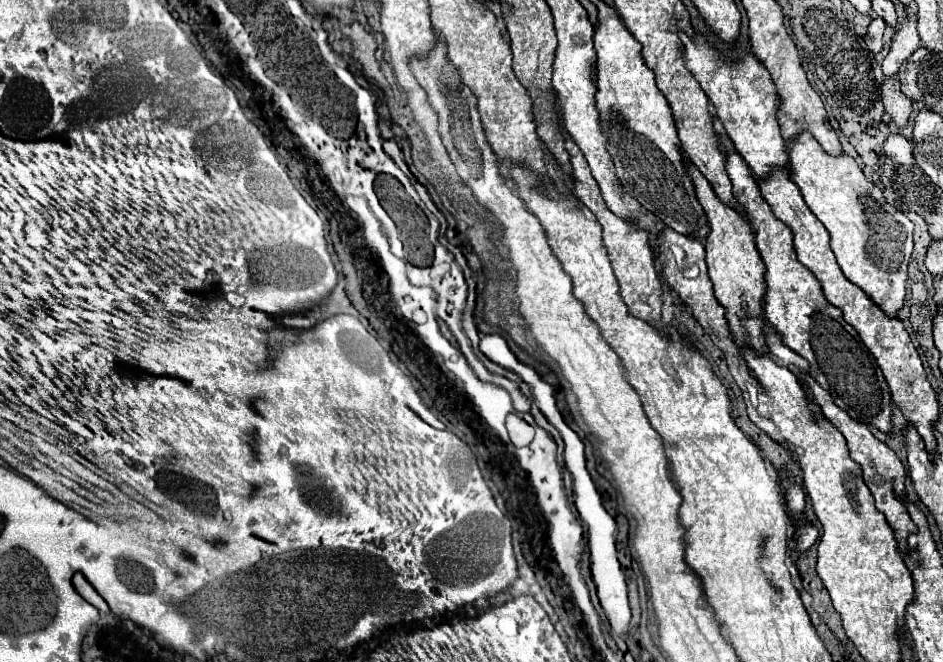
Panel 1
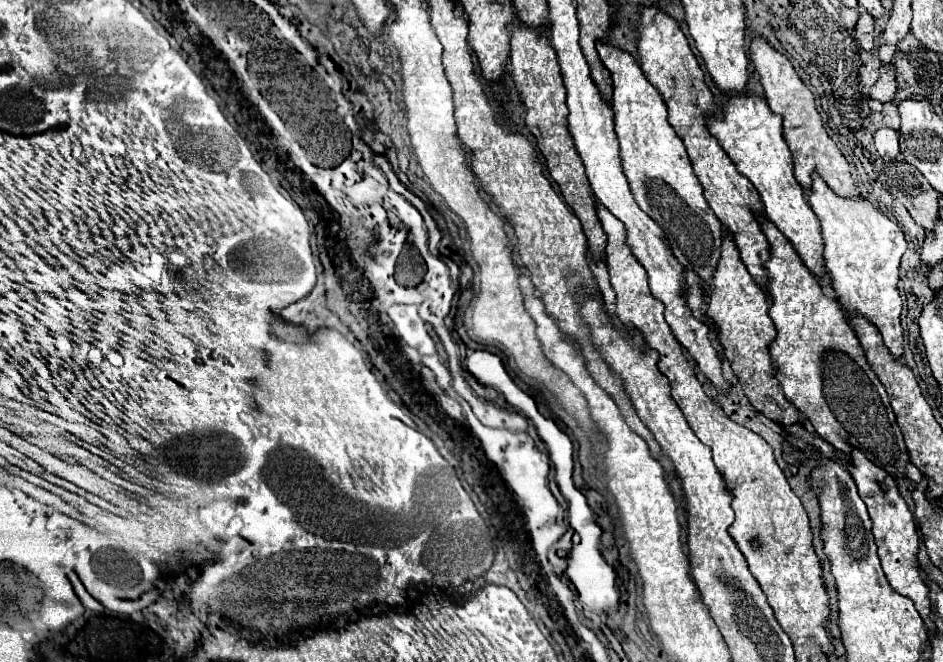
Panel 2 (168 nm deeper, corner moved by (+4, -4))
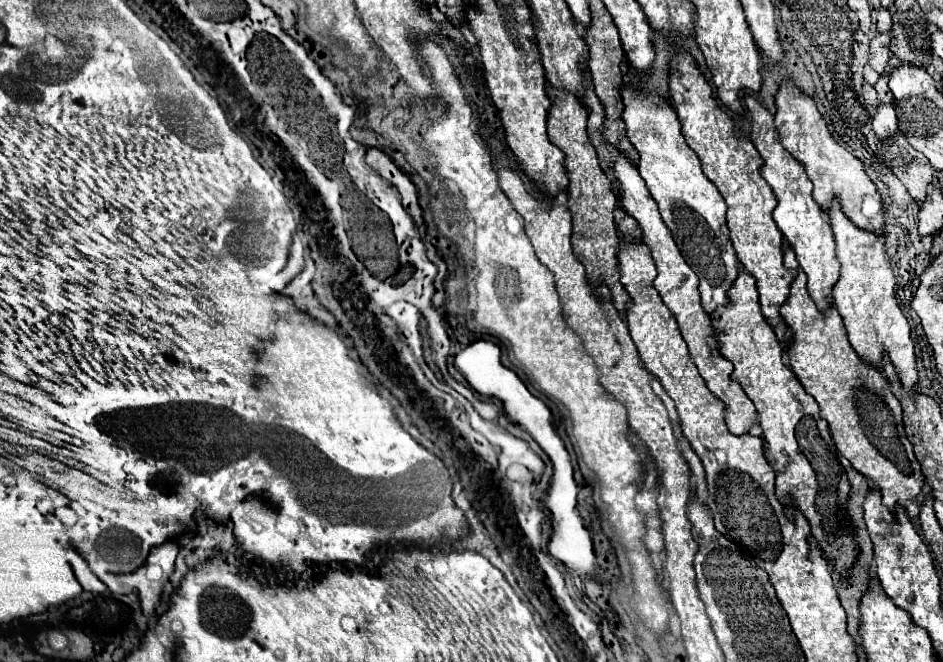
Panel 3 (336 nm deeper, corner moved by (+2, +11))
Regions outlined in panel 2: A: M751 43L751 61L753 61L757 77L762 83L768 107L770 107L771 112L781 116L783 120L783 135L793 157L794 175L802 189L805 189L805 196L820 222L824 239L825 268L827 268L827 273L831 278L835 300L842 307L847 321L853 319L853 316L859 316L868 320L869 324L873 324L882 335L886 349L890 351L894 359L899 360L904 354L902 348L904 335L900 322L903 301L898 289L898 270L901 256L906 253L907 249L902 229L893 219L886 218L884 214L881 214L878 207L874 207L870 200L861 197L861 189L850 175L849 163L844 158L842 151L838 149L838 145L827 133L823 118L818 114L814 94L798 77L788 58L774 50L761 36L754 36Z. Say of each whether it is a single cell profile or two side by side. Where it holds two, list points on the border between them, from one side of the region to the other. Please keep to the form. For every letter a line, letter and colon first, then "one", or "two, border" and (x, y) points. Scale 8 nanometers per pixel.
A: two, border (805, 191), (810, 188), (811, 177), (815, 173), (838, 195), (847, 198), (860, 197)

